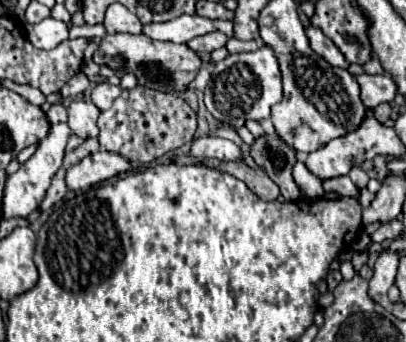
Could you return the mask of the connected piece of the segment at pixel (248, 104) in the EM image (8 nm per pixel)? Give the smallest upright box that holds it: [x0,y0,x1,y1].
[204,45,282,127]

